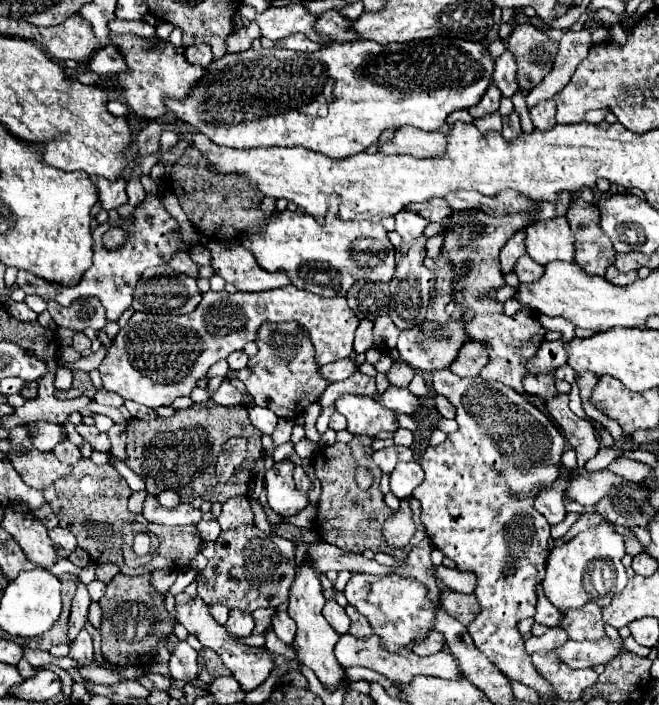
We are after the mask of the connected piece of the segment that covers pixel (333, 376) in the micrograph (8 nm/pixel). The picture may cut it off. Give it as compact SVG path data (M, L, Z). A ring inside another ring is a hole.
M349 358L349 360L337 360L337 362L333 362L333 364L327 364L327 366L321 366L321 378L325 376L325 380L327 382L337 382L337 380L345 380L345 378L349 378L353 372L357 370L357 366L355 366L355 362Z

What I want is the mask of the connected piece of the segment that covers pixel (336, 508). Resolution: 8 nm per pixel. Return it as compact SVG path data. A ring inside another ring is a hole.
M355 436L349 444L335 442L331 446L323 446L313 454L313 466L315 466L315 476L321 482L321 498L317 504L317 522L315 528L323 536L325 542L335 544L343 550L361 554L363 550L373 550L373 552L383 552L392 557L402 560L405 559L413 546L427 536L423 522L419 520L421 514L421 504L415 500L413 510L413 522L417 526L415 536L407 546L398 549L387 548L383 538L381 538L381 526L383 522L393 514L393 510L383 502L383 494L379 492L379 478L381 470L373 464L371 454L373 454L373 438L369 436ZM357 468L367 468L373 474L373 486L367 490L361 490L355 480L355 470Z

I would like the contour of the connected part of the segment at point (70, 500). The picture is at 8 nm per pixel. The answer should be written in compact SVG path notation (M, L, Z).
M79 458L73 464L71 474L53 482L49 488L43 490L43 494L45 502L57 514L59 526L65 526L77 538L77 546L83 548L95 564L123 564L123 524L139 520L139 514L127 510L127 498L131 496L131 488L111 464L99 466L91 458Z

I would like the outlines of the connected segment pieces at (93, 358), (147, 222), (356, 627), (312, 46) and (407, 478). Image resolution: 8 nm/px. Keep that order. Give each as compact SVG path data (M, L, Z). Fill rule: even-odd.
M101 344L101 348L97 350L97 352L93 352L89 358L79 358L75 364L67 364L67 368L69 370L85 370L85 372L91 372L91 370L95 370L99 364L101 364L101 360L103 360L103 356L107 354L107 350L109 350L109 346L105 346L105 344Z
M147 194L147 198L135 206L133 216L131 216L131 226L123 226L129 232L129 238L125 240L123 246L115 248L115 250L107 250L101 242L101 236L109 230L109 226L113 226L115 222L109 220L105 224L99 224L93 230L93 240L95 240L95 262L93 266L87 270L87 274L75 284L75 286L63 286L63 284L53 284L53 282L45 282L33 274L20 270L18 273L17 283L20 287L25 284L25 292L27 294L37 294L43 300L55 300L61 306L69 306L73 300L79 298L89 298L89 296L97 296L101 300L101 304L107 310L107 320L109 322L117 322L119 316L131 308L133 302L133 290L137 286L137 282L141 280L141 274L145 268L151 266L161 266L167 264L169 258L177 252L177 250L187 250L179 238L179 226L175 222L175 218L165 210L161 198L157 194Z
M347 604L345 606L345 612L351 616L351 628L349 628L349 634L353 634L353 636L371 636L373 634L373 628L369 626L369 620L365 620L365 616L361 616L351 604Z
M293 34L289 38L283 38L283 40L277 40L277 42L261 38L261 44L265 48L287 48L287 50L299 50L299 52L315 52L317 48L321 48L321 44L309 40L305 34Z
M415 460L401 462L391 472L391 492L399 500L409 498L413 494L413 490L421 484L421 478L423 478L423 470L421 470L419 462L415 462Z

